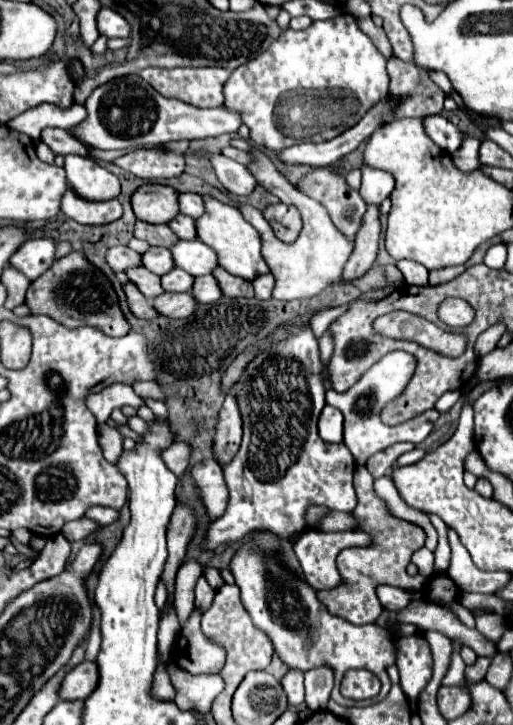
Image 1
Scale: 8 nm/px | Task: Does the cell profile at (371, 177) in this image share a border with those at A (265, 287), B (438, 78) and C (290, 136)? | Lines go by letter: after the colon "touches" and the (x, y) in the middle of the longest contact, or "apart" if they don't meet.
A: apart
B: apart
C: apart

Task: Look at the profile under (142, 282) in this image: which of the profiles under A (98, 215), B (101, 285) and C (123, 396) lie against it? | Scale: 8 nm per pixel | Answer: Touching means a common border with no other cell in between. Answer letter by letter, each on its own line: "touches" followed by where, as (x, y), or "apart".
A: apart
B: apart
C: apart

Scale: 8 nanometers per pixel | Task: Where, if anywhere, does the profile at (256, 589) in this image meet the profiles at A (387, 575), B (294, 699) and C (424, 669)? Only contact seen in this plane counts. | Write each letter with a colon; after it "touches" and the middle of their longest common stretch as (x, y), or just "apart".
A: touches (338, 615)
B: touches (298, 669)
C: touches (396, 651)

